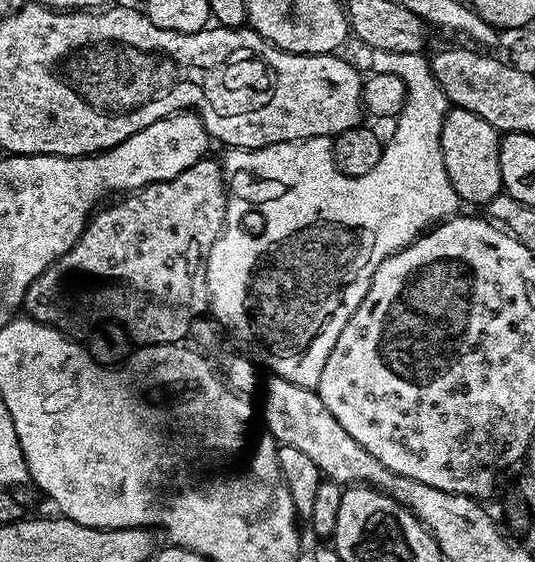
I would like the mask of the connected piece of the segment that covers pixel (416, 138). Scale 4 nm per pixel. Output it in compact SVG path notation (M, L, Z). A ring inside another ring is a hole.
M371 51L369 57L371 57L370 70L372 72L388 71L394 75L401 75L407 89L403 114L398 116L393 123L395 132L392 133L391 140L389 138L386 140L381 153L381 161L377 161L377 165L373 165L373 169L369 169L369 173L365 173L361 177L349 177L345 173L341 173L333 161L332 140L326 135L299 139L296 143L278 143L268 147L258 147L252 151L231 149L226 152L227 156L222 156L221 159L228 193L227 216L223 232L217 237L207 258L207 284L211 298L210 318L218 323L224 332L232 331L241 342L248 343L255 350L254 358L268 372L312 389L319 386L321 369L325 369L325 361L329 361L329 353L333 353L333 345L337 345L337 337L341 337L341 329L345 329L345 325L349 325L349 317L353 317L353 313L357 313L361 301L365 301L365 293L369 293L369 285L373 281L381 261L385 261L402 247L408 247L410 243L414 243L432 225L454 216L461 207L461 201L445 173L445 165L441 157L441 129L443 128L443 118L447 116L449 110L449 104L441 85L431 72L428 56L423 53Z

